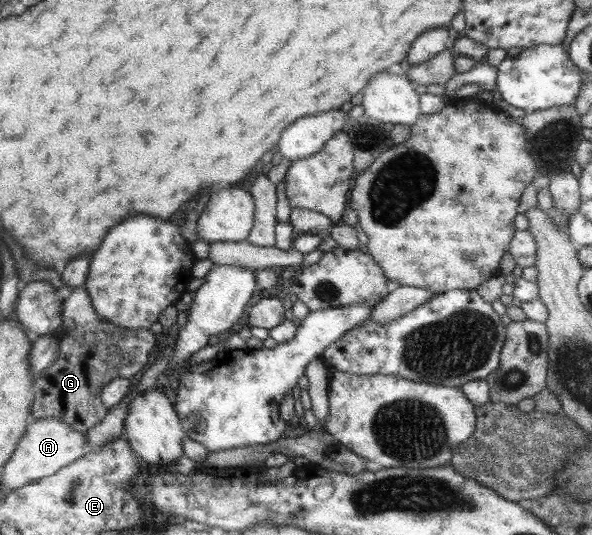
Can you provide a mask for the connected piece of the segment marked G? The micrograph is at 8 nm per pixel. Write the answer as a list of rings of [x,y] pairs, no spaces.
[[[85,286],[74,289],[63,304],[63,324],[56,335],[61,347],[60,358],[43,373],[34,376],[33,416],[39,419],[53,417],[85,433],[103,422],[110,412],[99,400],[102,390],[112,380],[131,378],[139,372],[149,360],[155,338],[147,328],[128,329],[109,319],[101,319]]]

